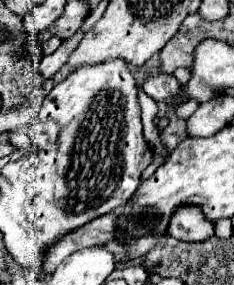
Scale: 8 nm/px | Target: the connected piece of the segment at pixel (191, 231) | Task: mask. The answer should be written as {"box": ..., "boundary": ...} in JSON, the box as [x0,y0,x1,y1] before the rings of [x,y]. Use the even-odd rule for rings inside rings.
{"box":[168,205,214,241],"boundary":[[[184,205],[184,209],[172,213],[168,235],[180,241],[204,241],[214,235],[214,223],[210,223],[196,205]]]}

